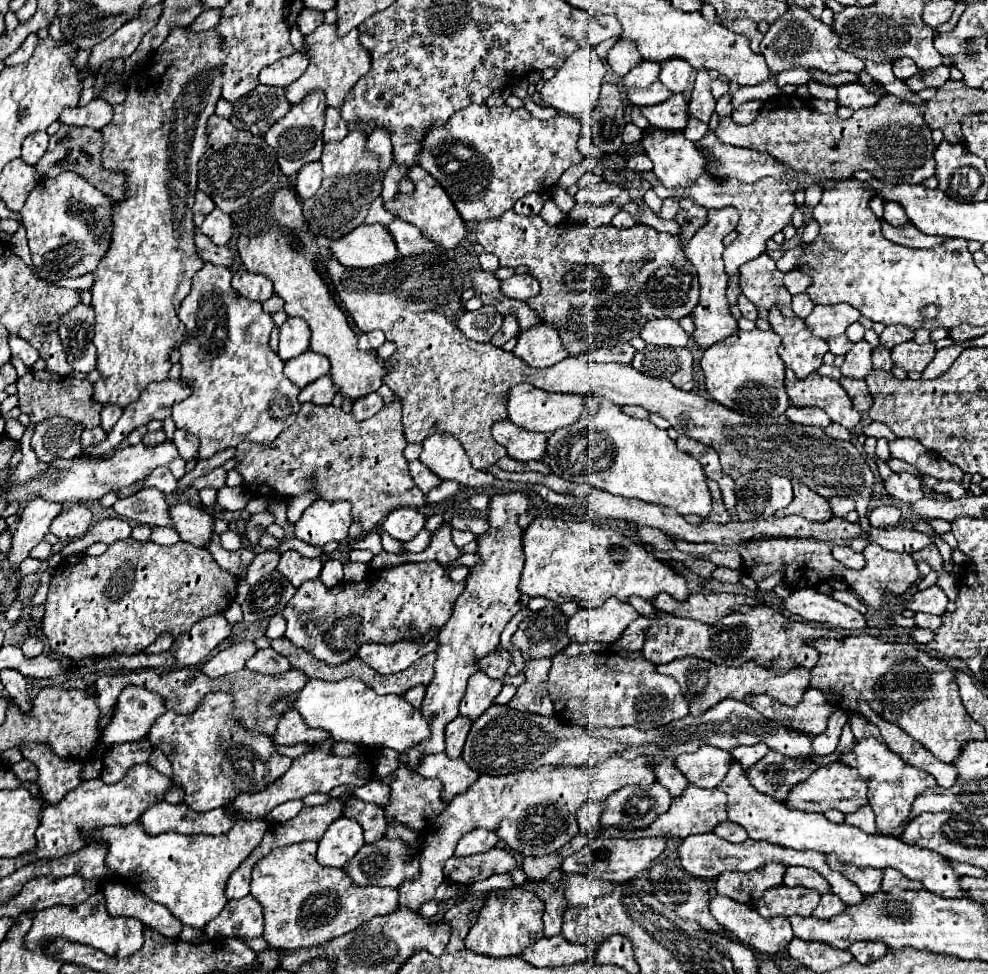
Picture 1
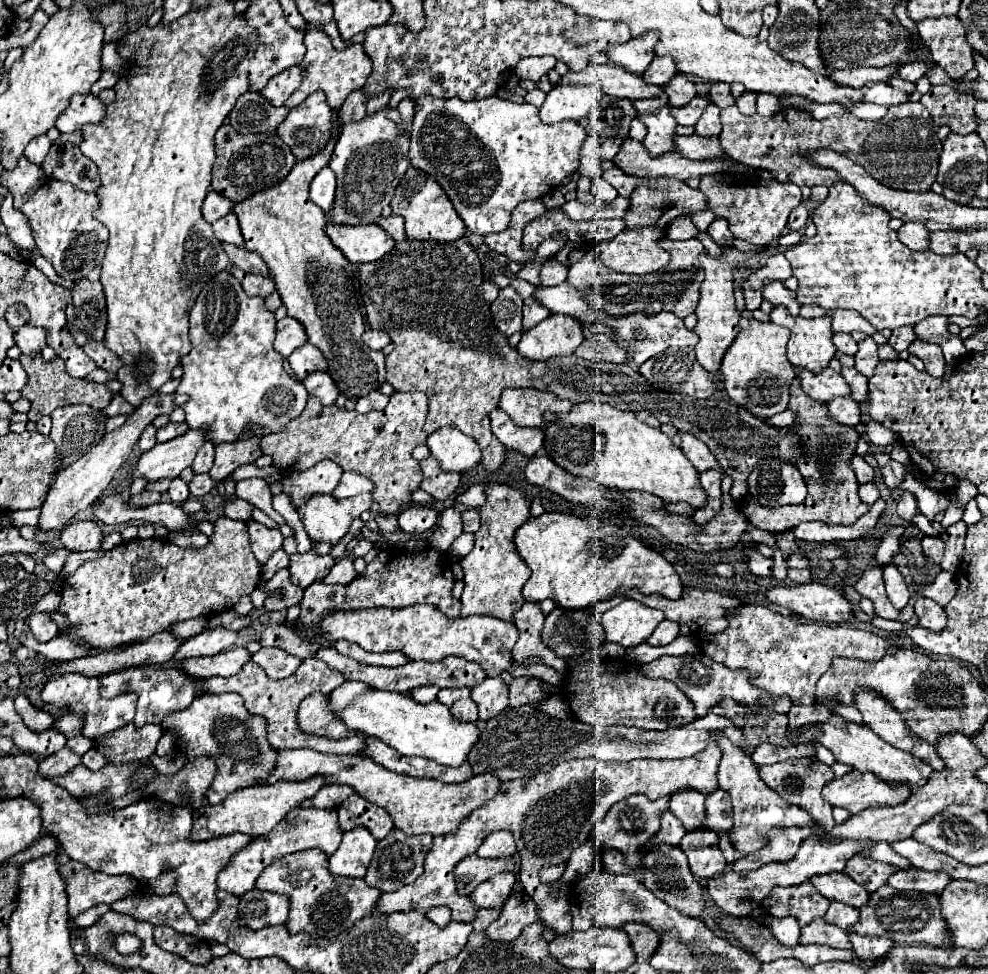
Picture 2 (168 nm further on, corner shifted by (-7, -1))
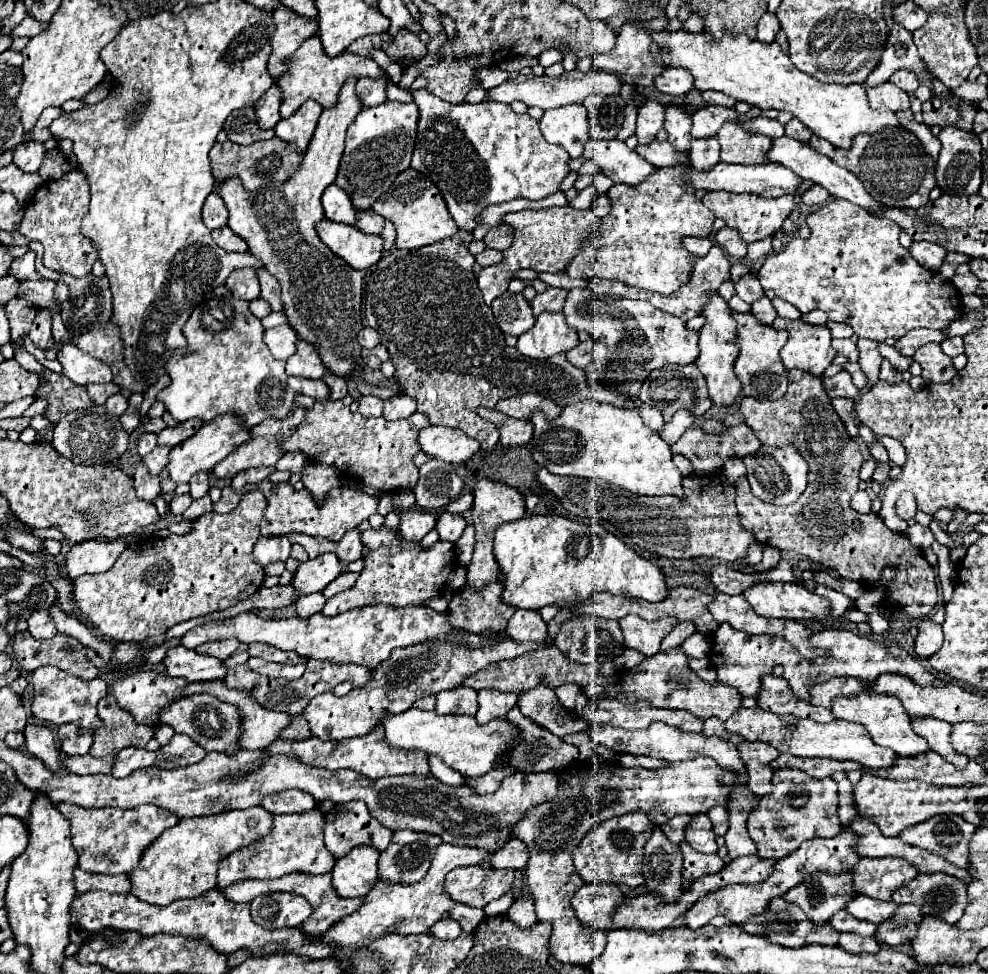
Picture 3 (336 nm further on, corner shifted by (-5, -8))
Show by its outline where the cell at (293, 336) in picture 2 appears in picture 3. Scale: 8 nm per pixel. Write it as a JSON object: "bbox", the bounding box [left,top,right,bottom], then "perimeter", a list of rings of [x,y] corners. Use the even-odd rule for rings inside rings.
{"bbox":[265,324,299,360],"perimeter":[[[287,324],[265,330],[265,344],[269,346],[271,354],[277,360],[287,360],[289,356],[293,356],[297,350],[297,340],[299,338],[297,338],[295,330],[291,330],[291,326],[287,326]]]}

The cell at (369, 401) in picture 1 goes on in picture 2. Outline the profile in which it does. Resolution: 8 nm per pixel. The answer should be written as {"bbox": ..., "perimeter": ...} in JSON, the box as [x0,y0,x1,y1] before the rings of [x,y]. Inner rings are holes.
{"bbox":[357,391,389,413],"perimeter":[[[373,391],[373,393],[365,395],[365,397],[359,397],[359,401],[357,401],[357,411],[359,411],[359,413],[381,411],[381,409],[387,407],[387,403],[389,403],[389,397],[387,397],[387,395],[383,395],[381,391]]]}

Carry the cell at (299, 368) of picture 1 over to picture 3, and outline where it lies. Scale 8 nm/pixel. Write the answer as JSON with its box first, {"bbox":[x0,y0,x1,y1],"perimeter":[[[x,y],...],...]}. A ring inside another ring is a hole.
{"bbox":[287,340,325,378],"perimeter":[[[303,340],[297,342],[297,352],[287,360],[287,374],[301,378],[323,378],[325,366],[315,348]]]}

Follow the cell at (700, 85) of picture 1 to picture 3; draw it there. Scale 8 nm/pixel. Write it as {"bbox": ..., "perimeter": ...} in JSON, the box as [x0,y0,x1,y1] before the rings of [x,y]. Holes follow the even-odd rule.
{"bbox":[691,136,719,168],"perimeter":[[[717,136],[711,138],[691,138],[691,164],[695,168],[711,168],[715,166],[715,162],[719,162],[719,142]]]}

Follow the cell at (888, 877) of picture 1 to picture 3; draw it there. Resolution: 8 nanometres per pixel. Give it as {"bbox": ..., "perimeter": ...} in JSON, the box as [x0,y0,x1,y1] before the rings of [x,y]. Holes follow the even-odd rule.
{"bbox":[893,874,969,922],"perimeter":[[[919,874],[907,886],[901,886],[899,890],[895,890],[893,902],[895,904],[911,902],[911,904],[919,906],[921,914],[925,914],[925,916],[931,914],[931,916],[943,918],[945,922],[959,922],[959,918],[963,916],[965,906],[969,902],[967,900],[967,884],[963,884],[957,878],[951,878],[947,874]]]}

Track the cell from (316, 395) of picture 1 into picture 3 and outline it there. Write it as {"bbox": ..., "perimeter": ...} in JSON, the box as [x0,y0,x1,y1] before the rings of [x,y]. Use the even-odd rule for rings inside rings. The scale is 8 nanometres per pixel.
{"bbox":[289,378,329,402],"perimeter":[[[289,378],[289,386],[305,396],[311,396],[317,402],[327,402],[329,400],[329,388],[323,380],[307,380],[307,378]]]}

